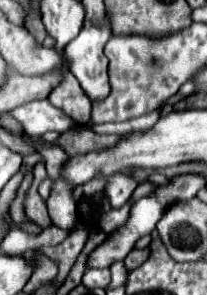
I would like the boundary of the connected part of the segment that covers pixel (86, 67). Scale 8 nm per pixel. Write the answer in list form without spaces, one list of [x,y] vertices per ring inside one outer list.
[[[106,18],[104,26],[84,22],[80,34],[64,48],[64,56],[70,60],[70,72],[80,82],[82,90],[92,102],[100,102],[110,94],[108,60],[102,52],[106,40],[112,36]]]

